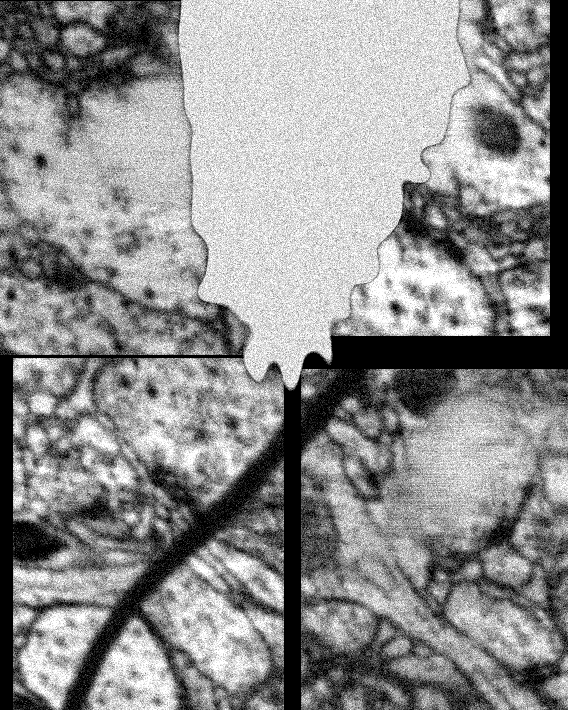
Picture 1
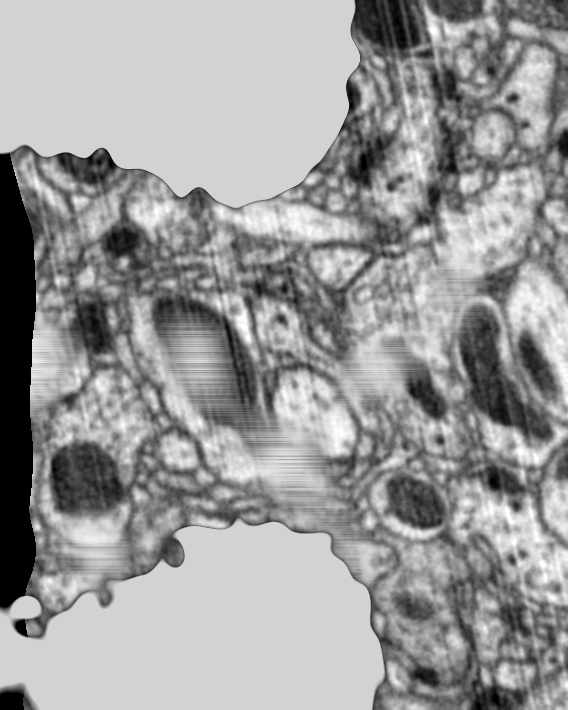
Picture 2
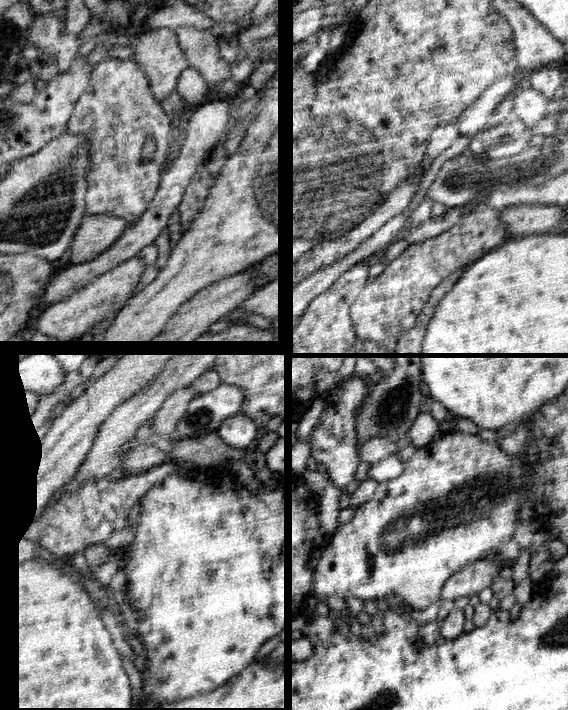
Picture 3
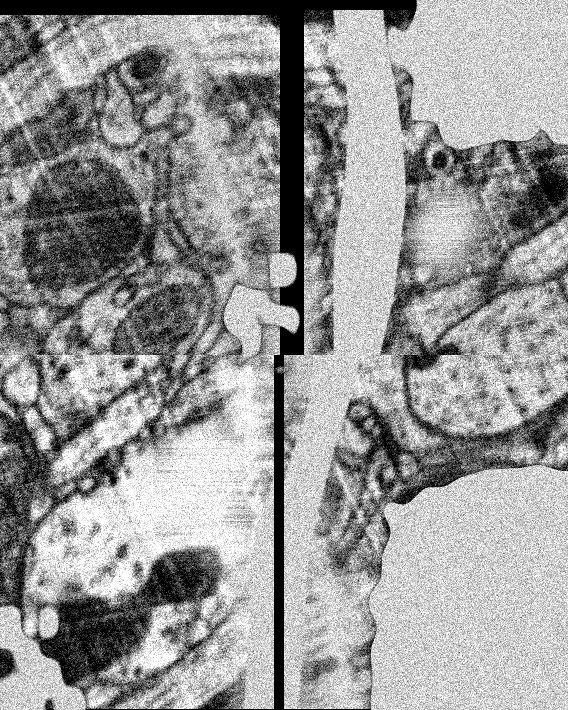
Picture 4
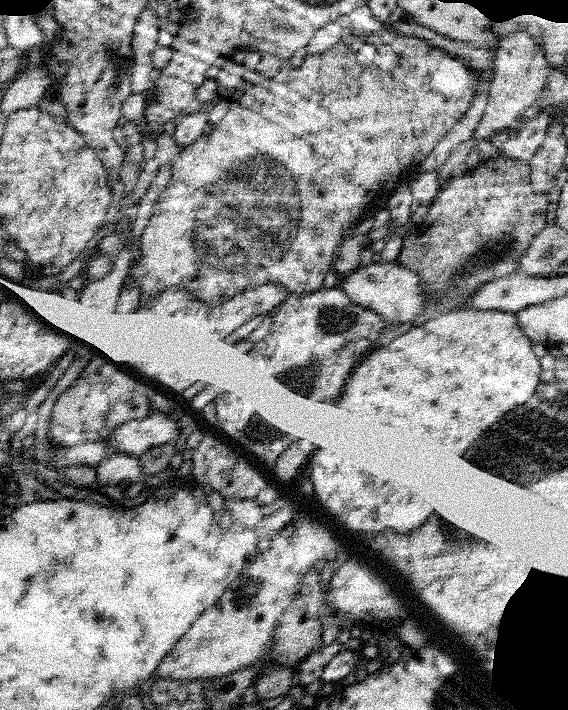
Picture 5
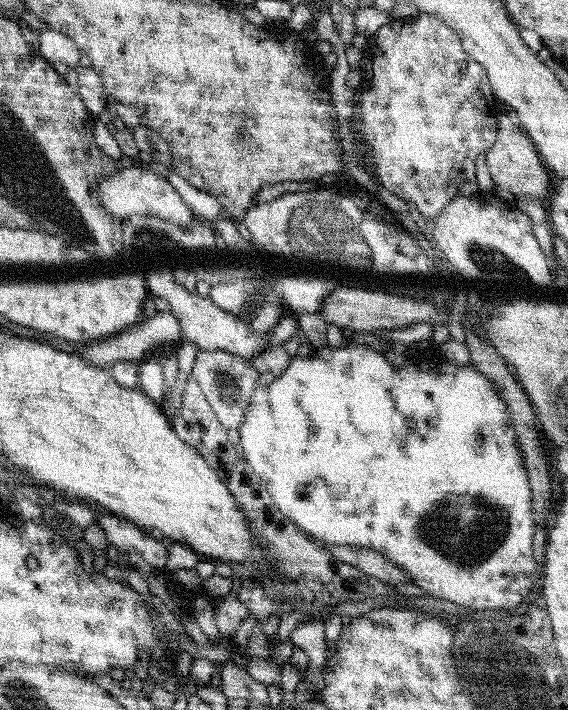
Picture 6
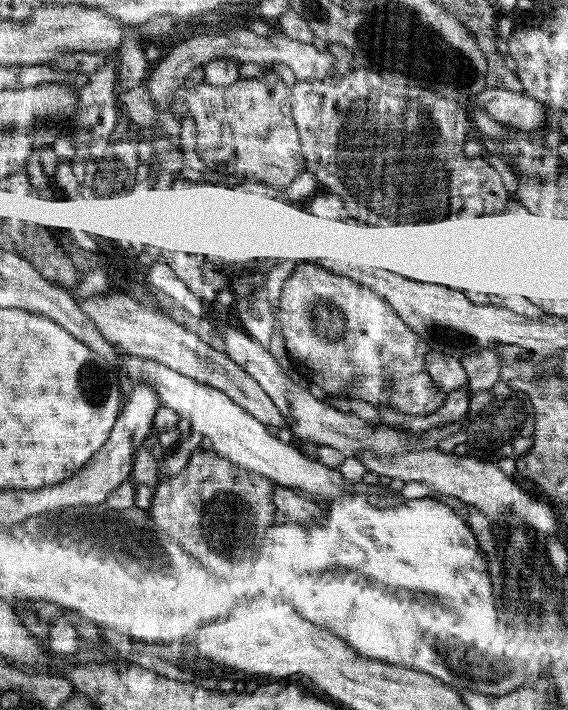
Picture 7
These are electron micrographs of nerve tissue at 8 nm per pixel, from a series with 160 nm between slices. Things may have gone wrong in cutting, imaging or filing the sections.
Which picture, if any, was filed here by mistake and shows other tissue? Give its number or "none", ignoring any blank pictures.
2

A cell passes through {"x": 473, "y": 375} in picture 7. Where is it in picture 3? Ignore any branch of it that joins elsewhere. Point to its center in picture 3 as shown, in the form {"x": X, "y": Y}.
{"x": 73, "y": 317}

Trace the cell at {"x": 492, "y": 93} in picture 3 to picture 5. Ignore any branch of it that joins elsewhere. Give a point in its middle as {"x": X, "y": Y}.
{"x": 520, "y": 78}

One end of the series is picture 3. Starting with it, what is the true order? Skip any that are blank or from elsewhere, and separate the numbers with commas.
3, 1, 5, 6, 4, 7

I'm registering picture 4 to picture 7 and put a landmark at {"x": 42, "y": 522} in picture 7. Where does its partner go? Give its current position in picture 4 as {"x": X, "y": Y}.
{"x": 484, "y": 464}

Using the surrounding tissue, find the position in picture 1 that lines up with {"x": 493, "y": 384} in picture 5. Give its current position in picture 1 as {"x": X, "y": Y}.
{"x": 55, "y": 679}

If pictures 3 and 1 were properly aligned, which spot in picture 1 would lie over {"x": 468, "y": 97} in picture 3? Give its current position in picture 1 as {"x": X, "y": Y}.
{"x": 164, "y": 463}

